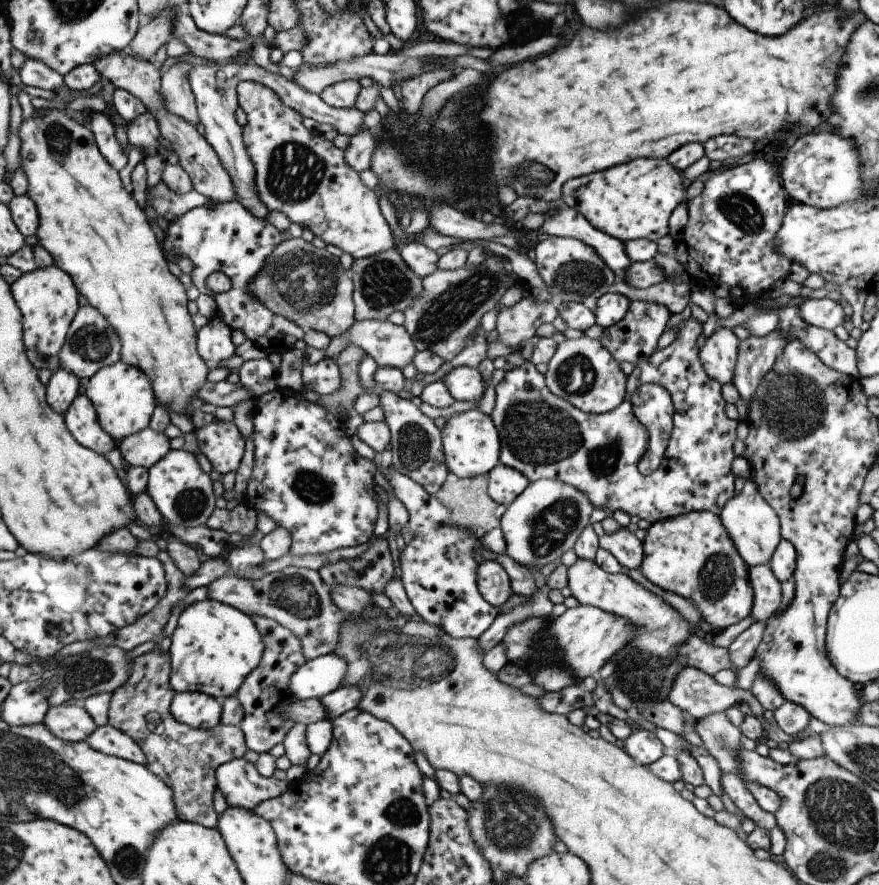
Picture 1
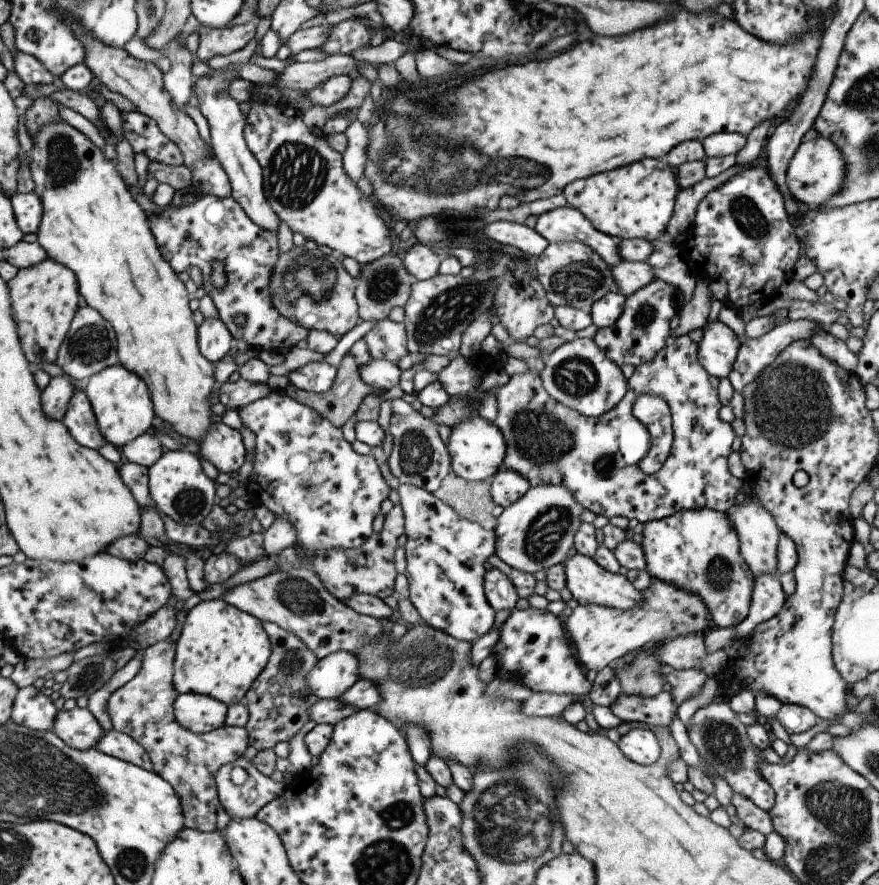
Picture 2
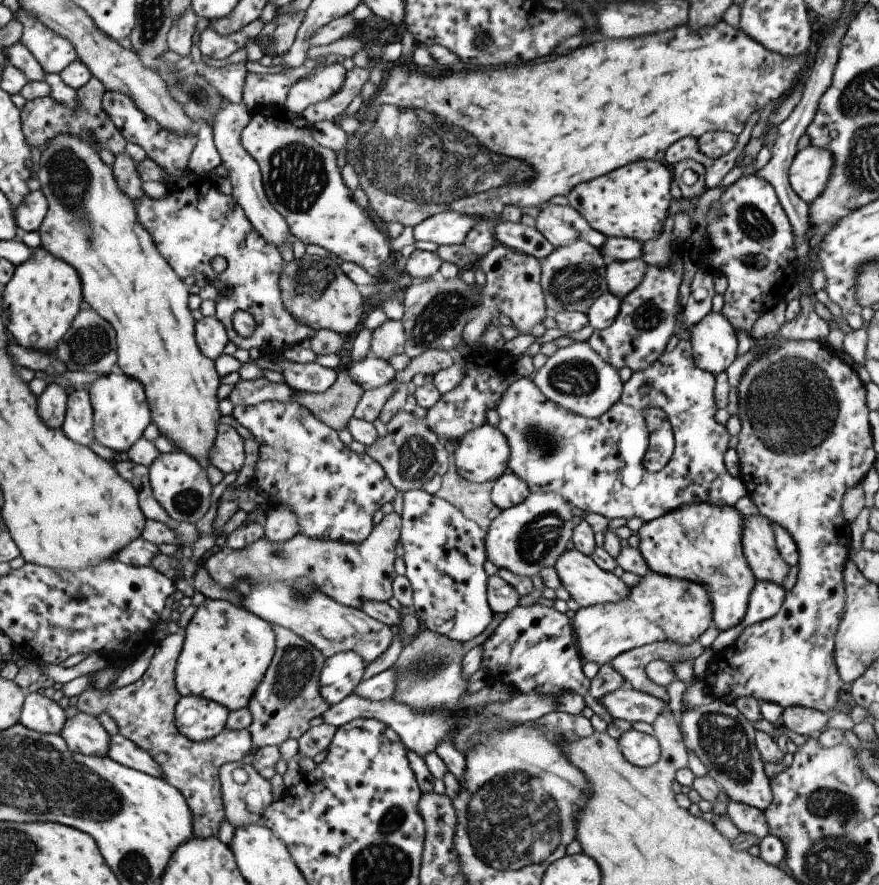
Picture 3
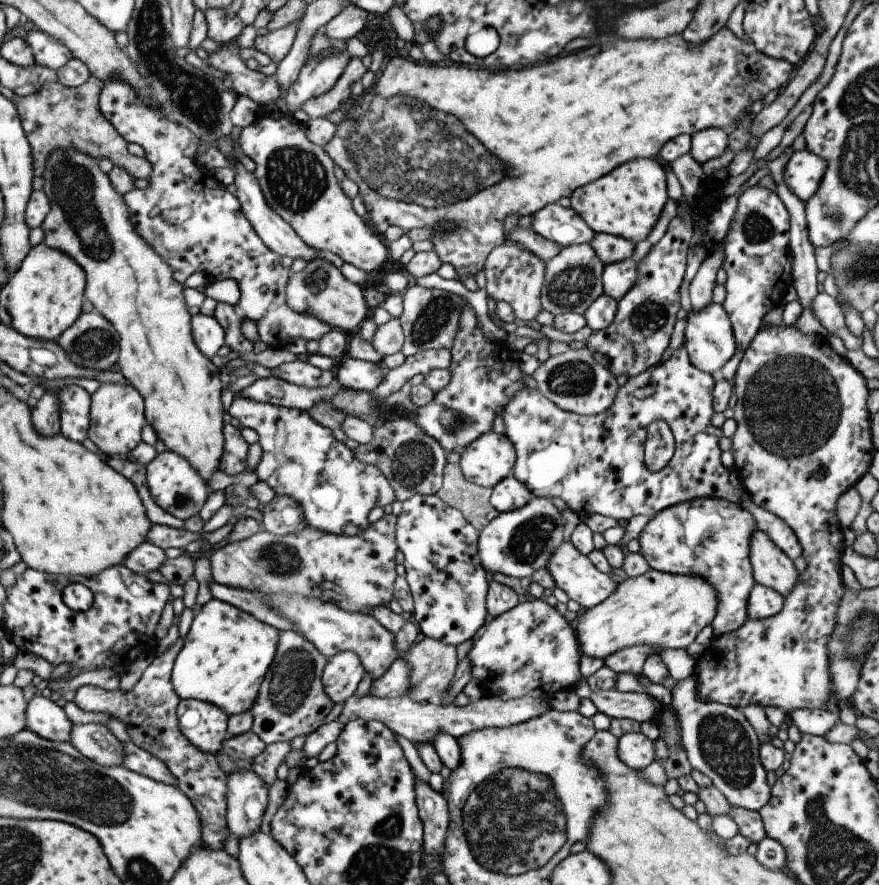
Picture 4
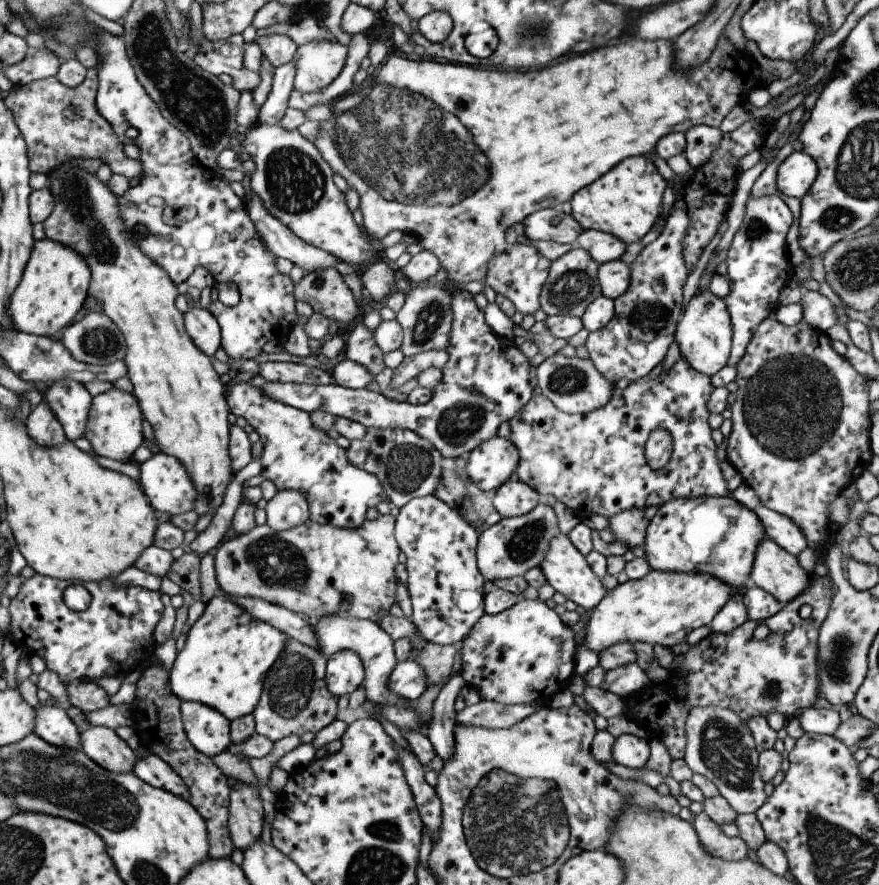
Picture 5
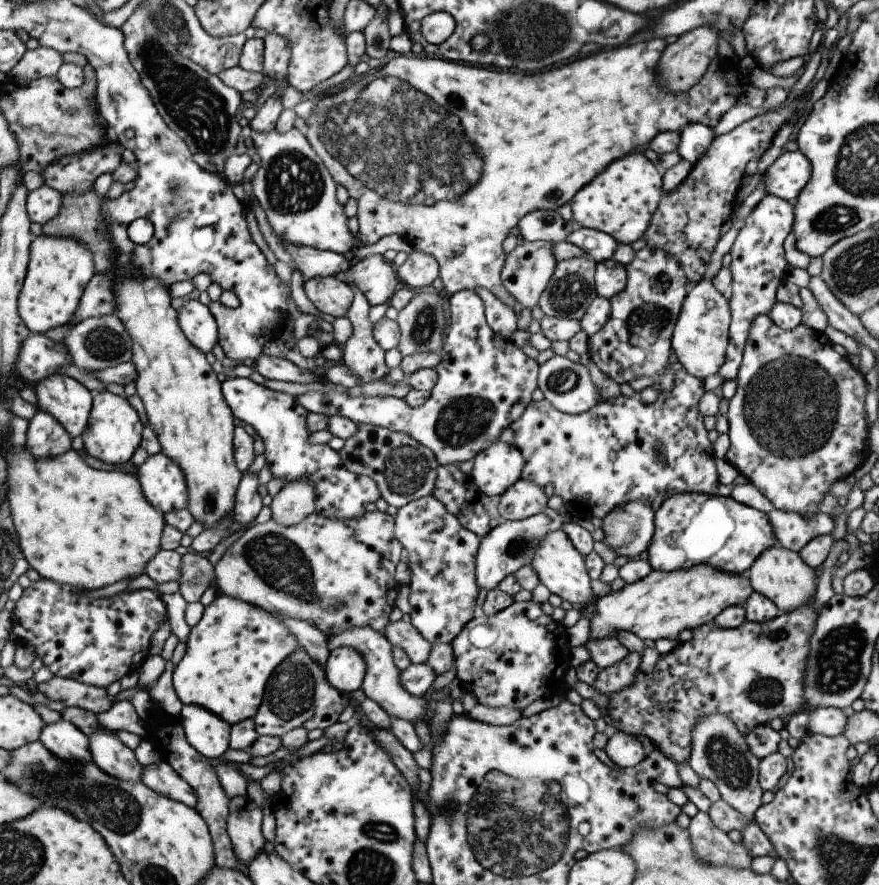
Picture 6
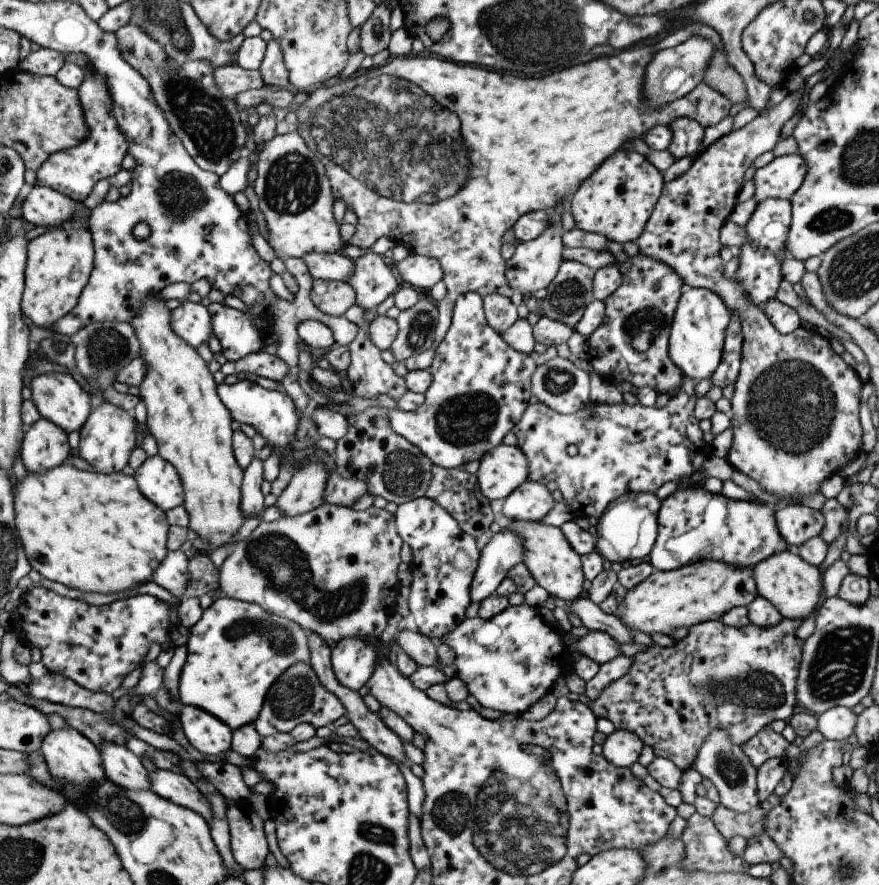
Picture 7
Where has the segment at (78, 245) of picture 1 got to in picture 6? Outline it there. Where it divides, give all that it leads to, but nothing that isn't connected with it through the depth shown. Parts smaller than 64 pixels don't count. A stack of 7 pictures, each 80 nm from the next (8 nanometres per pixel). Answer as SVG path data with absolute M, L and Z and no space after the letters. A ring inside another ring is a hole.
M93 189L83 195L64 195L60 215L42 224L41 234L73 237L87 243L96 260L96 272L113 275L118 282L119 318L135 342L133 362L139 371L136 393L144 404L148 424L159 440L161 452L184 473L188 489L186 509L203 529L210 529L224 517L231 515L232 518L234 496L242 477L232 455L234 416L221 398L222 390L212 365L200 349L181 334L175 310L169 304L167 286L145 277L143 269L137 269L112 243L108 223L102 215L107 200L106 196L99 198Z

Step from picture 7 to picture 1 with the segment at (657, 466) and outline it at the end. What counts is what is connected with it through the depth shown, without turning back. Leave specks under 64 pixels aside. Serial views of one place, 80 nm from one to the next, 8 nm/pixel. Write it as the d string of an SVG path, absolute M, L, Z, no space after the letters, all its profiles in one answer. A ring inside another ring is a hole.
M685 313L672 316L668 326L681 326L682 329L671 344L634 364L633 370L626 376L626 398L606 413L591 415L551 394L545 386L544 376L528 361L514 370L506 371L503 380L494 387L494 406L489 415L500 436L499 464L520 472L529 482L539 479L561 481L584 494L594 508L607 508L611 512L621 510L649 523L691 511L709 511L717 515L734 495L735 477L730 468L734 454L731 445L735 442L738 421L732 421L723 414L725 402L720 393L720 384L705 374L698 359L695 338L707 327ZM647 383L657 384L670 393L674 414L672 436L667 441L662 462L651 474L642 475L636 464L646 451L648 434L632 413L629 395L639 385Z

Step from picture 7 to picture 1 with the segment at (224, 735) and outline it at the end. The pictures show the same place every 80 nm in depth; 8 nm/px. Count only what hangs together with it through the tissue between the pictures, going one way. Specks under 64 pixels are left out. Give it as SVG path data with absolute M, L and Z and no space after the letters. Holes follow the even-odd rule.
M202 692L176 693L171 702L175 720L194 729L210 729L222 718L221 701Z

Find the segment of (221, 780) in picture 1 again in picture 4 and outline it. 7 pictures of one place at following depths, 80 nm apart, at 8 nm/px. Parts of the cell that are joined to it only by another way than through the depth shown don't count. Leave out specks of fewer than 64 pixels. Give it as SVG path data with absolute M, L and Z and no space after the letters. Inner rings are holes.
M235 771L227 776L228 827L235 838L242 839L259 831L259 824L267 806L267 788L253 771Z

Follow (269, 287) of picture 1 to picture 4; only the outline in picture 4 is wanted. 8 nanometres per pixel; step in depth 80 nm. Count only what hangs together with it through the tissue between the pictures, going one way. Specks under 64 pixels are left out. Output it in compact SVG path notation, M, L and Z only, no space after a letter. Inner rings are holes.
M319 258L307 261L301 272L290 273L285 287L285 300L295 312L311 315L327 323L331 329L351 335L369 315L361 289L360 285L348 282L336 266Z

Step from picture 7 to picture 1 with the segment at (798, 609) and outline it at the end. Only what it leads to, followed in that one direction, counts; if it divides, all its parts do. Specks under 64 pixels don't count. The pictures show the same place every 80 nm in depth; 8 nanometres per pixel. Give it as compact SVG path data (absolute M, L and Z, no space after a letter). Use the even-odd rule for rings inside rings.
M745 479L739 494L733 495L718 512L723 528L733 541L741 560L749 567L767 565L780 538L780 524L775 511L765 502L751 479Z

